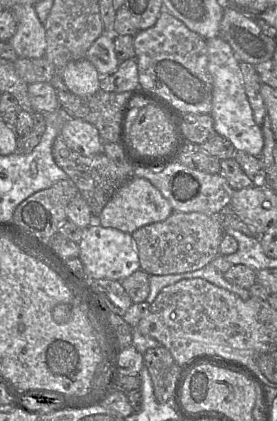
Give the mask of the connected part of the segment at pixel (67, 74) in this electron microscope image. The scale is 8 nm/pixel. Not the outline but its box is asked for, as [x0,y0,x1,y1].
[60,58,100,97]

